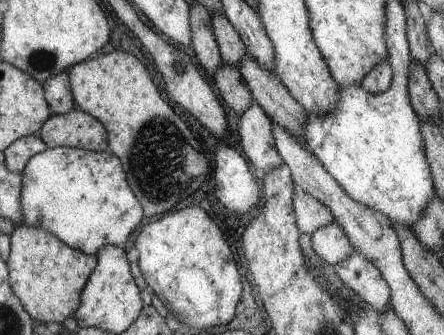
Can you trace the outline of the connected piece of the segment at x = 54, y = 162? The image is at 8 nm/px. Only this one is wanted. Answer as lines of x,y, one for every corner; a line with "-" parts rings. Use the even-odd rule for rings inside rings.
75,147
47,148
45,152
30,158
27,168
21,174
23,225
42,228
67,246
85,254
96,255
102,246
107,245
124,248
130,234
144,218
142,206
128,184
122,162
112,152
88,151

